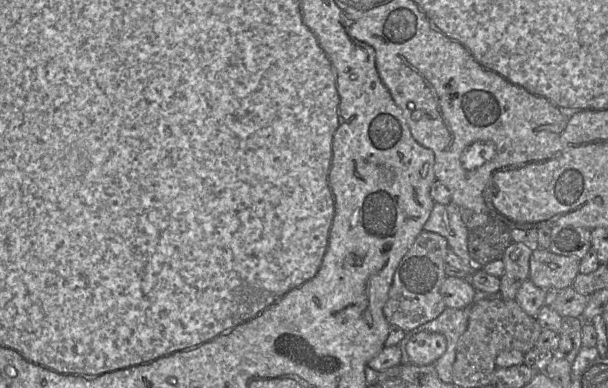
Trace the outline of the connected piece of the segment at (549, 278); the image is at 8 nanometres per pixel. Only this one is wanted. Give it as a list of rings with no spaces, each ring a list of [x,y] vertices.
[[[538,246],[530,257],[529,279],[533,284],[549,293],[572,286],[580,273],[581,259],[576,256],[564,256]]]

